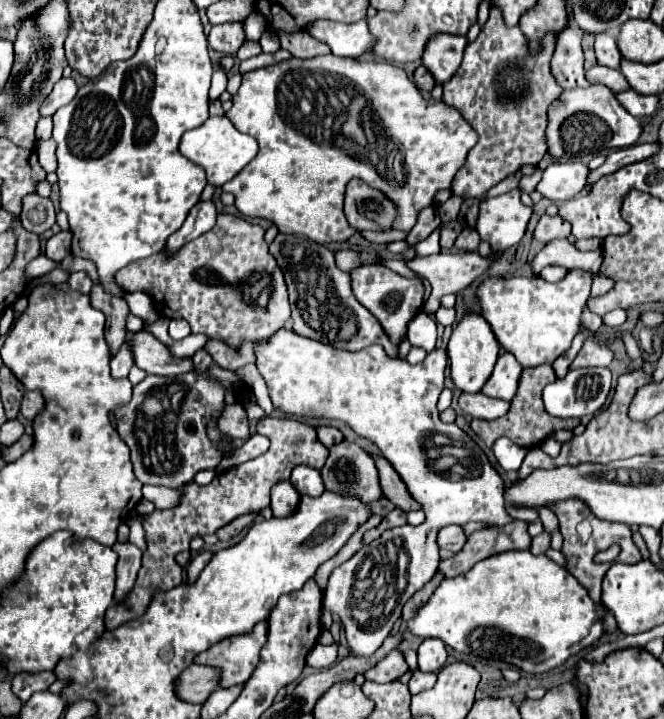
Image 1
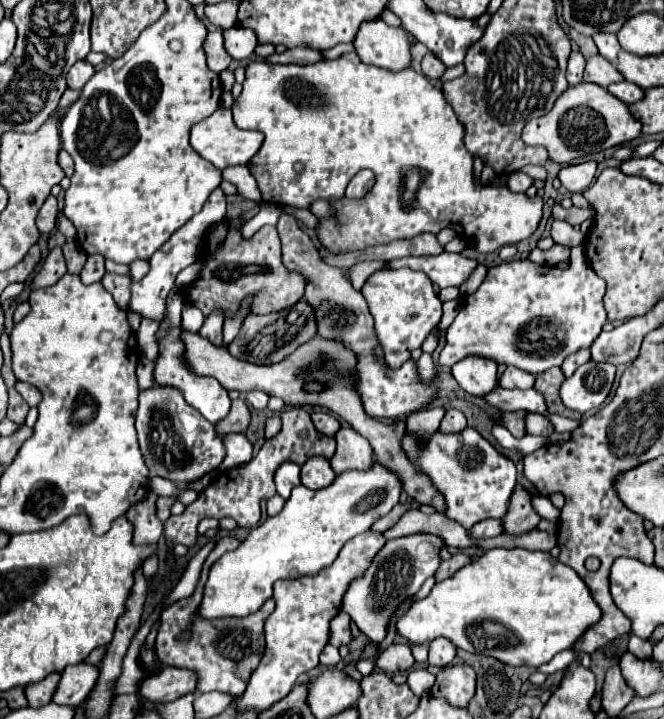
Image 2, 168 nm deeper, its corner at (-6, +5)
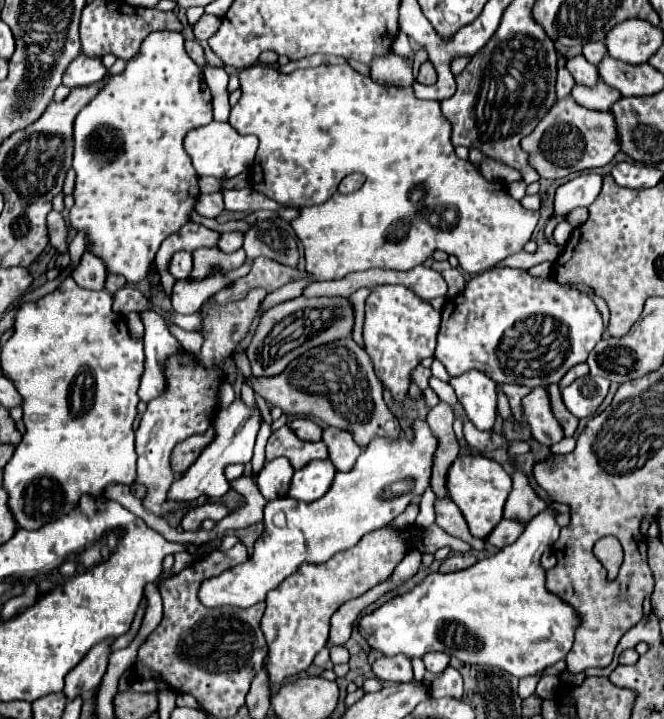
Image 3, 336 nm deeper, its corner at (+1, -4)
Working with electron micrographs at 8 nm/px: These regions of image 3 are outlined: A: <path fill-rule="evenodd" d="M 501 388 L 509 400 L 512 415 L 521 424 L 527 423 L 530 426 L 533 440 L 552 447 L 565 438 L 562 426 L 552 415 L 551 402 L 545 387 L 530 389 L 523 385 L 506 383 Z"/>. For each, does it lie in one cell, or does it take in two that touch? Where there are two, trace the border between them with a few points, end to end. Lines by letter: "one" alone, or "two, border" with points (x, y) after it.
A: two, border (531, 389), (520, 401), (520, 414), (525, 422)

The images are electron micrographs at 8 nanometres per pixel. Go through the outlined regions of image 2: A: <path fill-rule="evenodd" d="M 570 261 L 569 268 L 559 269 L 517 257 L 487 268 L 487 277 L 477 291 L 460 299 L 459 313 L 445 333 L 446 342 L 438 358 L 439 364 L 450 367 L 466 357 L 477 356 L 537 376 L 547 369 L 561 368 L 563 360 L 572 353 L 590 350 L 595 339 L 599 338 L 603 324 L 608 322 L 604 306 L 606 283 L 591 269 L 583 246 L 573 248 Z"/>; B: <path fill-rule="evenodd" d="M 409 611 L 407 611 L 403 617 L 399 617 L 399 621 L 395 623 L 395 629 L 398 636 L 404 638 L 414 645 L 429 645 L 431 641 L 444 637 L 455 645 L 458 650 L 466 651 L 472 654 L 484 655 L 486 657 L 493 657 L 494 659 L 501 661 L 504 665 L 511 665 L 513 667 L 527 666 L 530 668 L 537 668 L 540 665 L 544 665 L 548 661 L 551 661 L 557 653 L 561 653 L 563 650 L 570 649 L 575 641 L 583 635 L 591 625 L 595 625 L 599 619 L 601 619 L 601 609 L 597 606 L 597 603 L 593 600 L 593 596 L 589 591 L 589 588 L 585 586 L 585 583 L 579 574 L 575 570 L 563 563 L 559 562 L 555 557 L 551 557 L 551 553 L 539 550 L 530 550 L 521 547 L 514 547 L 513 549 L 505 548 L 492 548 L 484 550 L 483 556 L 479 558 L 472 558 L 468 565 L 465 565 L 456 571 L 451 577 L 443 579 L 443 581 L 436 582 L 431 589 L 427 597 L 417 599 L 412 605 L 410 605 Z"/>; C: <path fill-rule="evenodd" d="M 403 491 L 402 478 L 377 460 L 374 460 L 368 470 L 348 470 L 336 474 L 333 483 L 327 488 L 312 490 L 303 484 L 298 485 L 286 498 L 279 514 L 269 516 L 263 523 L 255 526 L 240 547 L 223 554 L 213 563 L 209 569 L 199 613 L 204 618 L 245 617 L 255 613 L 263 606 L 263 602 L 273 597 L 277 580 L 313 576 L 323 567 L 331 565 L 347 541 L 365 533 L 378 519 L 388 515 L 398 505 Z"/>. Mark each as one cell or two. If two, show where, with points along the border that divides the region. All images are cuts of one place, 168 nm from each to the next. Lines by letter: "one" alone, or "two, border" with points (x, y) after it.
A: one
B: one
C: one

